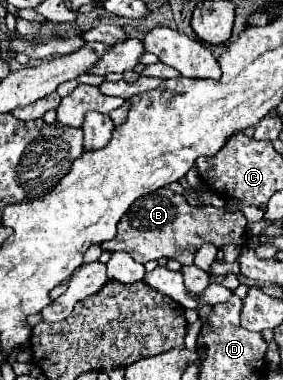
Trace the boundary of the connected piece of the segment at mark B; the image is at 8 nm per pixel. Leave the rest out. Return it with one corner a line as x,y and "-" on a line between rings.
158,188
156,192
142,196
132,204
132,208
128,208
118,224
116,238
104,242
102,248
122,250
140,264
160,258
178,260
180,264
192,264
194,254
202,244
214,244
216,248
222,248
226,244
244,246
246,224
248,220
240,210
228,212
214,206
190,206
182,194
170,188

